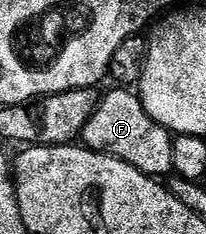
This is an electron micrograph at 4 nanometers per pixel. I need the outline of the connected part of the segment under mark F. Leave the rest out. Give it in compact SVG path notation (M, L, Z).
M116 86L113 89L113 92L108 92L105 96L103 93L99 97L90 122L86 122L82 133L83 147L91 148L94 152L105 152L107 156L118 158L122 162L142 170L142 174L153 178L164 178L164 175L169 175L174 166L173 133L169 132L167 128L163 128L158 122L154 122L154 118L150 118L150 114L135 91L124 86Z

